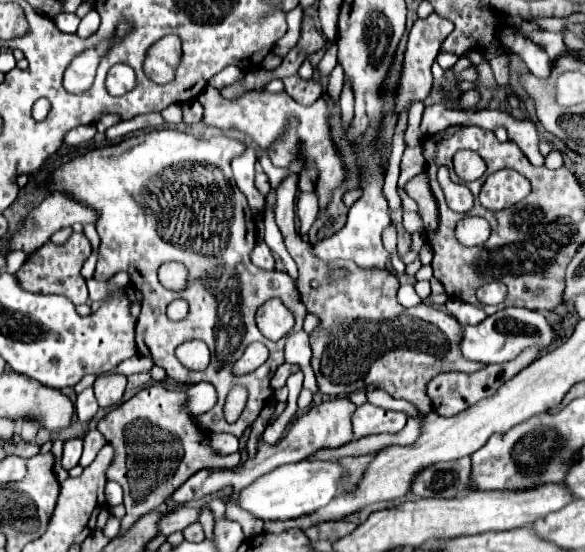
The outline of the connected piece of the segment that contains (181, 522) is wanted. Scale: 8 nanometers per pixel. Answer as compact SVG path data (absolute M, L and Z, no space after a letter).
M178 506L174 512L168 512L158 522L158 532L162 536L168 536L172 532L184 530L188 524L194 524L198 520L198 510L190 506Z

